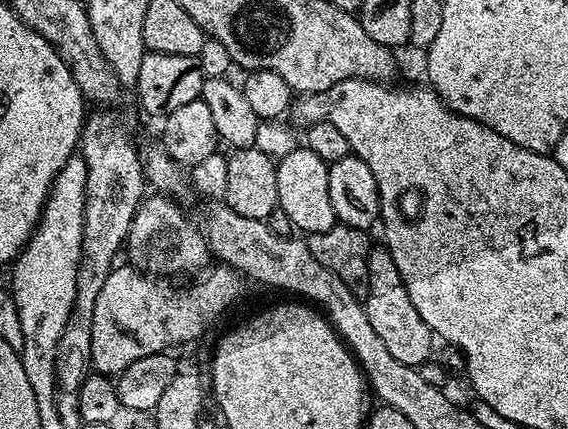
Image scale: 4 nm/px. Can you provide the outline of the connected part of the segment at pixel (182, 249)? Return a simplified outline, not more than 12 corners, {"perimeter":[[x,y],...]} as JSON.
{"perimeter":[[166,196],[144,197],[125,243],[151,276],[195,276],[206,237]]}

